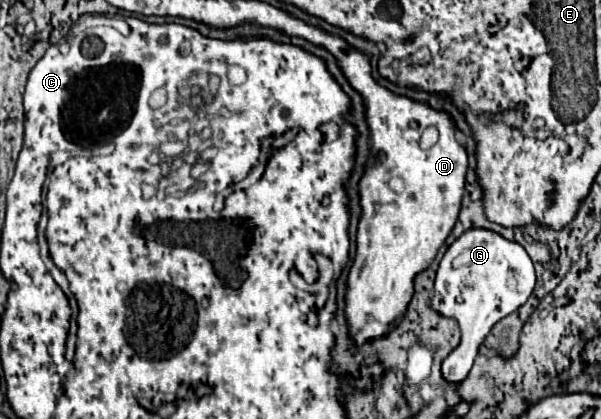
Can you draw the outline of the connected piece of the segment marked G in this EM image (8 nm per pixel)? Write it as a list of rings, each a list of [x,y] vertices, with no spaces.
[[[469,229],[447,249],[437,269],[431,299],[431,305],[437,313],[455,319],[461,327],[461,343],[445,357],[441,367],[447,383],[459,387],[467,379],[467,373],[477,357],[477,349],[487,333],[497,321],[517,311],[529,299],[533,287],[535,269],[527,251],[519,243],[511,243],[493,231]]]

